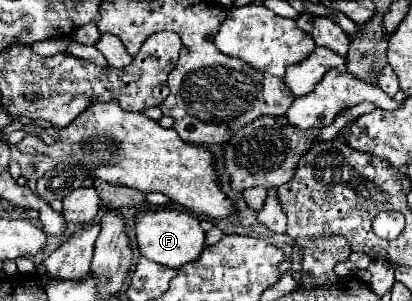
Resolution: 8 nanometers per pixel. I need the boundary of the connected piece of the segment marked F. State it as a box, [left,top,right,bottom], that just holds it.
[135,209,205,269]

